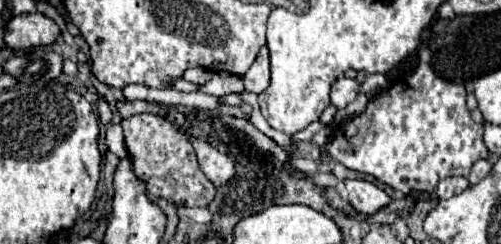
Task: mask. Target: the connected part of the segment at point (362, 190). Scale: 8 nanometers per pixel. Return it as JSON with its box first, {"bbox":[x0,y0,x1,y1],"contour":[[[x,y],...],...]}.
{"bbox":[343,179,391,215],"contour":[[[353,179],[353,181],[345,181],[343,185],[351,207],[361,215],[375,215],[381,207],[391,203],[391,197],[383,189],[375,187],[373,183]]]}

